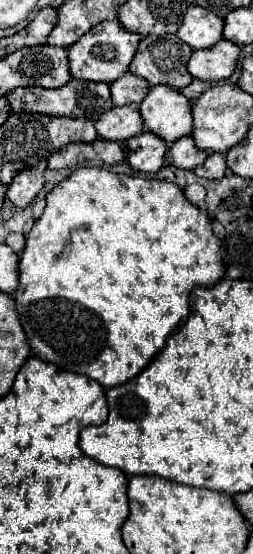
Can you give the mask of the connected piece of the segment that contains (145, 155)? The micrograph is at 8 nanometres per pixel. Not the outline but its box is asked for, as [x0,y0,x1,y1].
[128,131,168,173]

